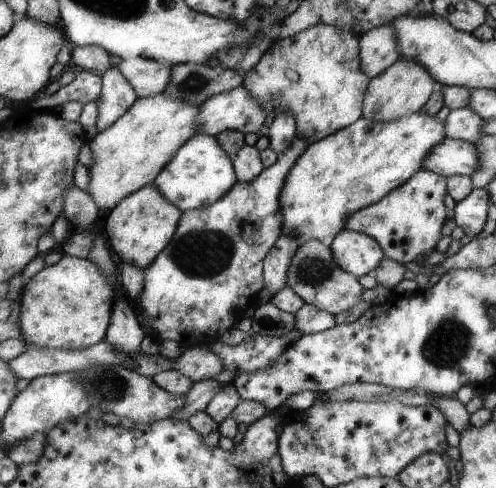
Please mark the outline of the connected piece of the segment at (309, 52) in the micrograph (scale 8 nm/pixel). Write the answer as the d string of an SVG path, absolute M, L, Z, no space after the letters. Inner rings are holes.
M320 23L301 30L285 39L278 39L268 47L256 66L244 74L243 84L249 93L263 106L267 113L275 110L294 115L296 134L309 146L325 136L355 123L363 116L363 100L371 77L363 72L359 57L359 37L352 30L339 29L336 25Z

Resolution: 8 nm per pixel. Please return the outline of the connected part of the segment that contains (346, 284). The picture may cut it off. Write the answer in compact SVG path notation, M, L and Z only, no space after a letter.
M317 240L297 244L296 251L287 268L286 284L304 303L313 304L317 309L336 315L350 310L362 300L364 288L358 277L342 270L334 260L331 247Z

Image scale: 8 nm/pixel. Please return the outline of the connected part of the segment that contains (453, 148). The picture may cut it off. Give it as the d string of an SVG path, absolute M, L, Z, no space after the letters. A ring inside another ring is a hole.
M447 137L432 150L422 170L432 171L443 177L470 176L478 170L479 160L478 148L474 143Z

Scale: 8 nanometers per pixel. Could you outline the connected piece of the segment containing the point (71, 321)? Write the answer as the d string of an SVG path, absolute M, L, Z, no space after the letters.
M65 253L60 262L46 266L24 286L20 299L23 338L33 347L87 349L107 338L120 286L96 261Z

